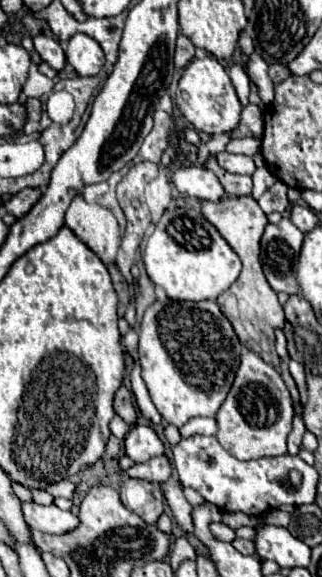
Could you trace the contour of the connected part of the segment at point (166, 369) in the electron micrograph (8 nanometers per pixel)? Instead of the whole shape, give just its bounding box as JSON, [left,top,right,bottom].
[139,301,241,427]

